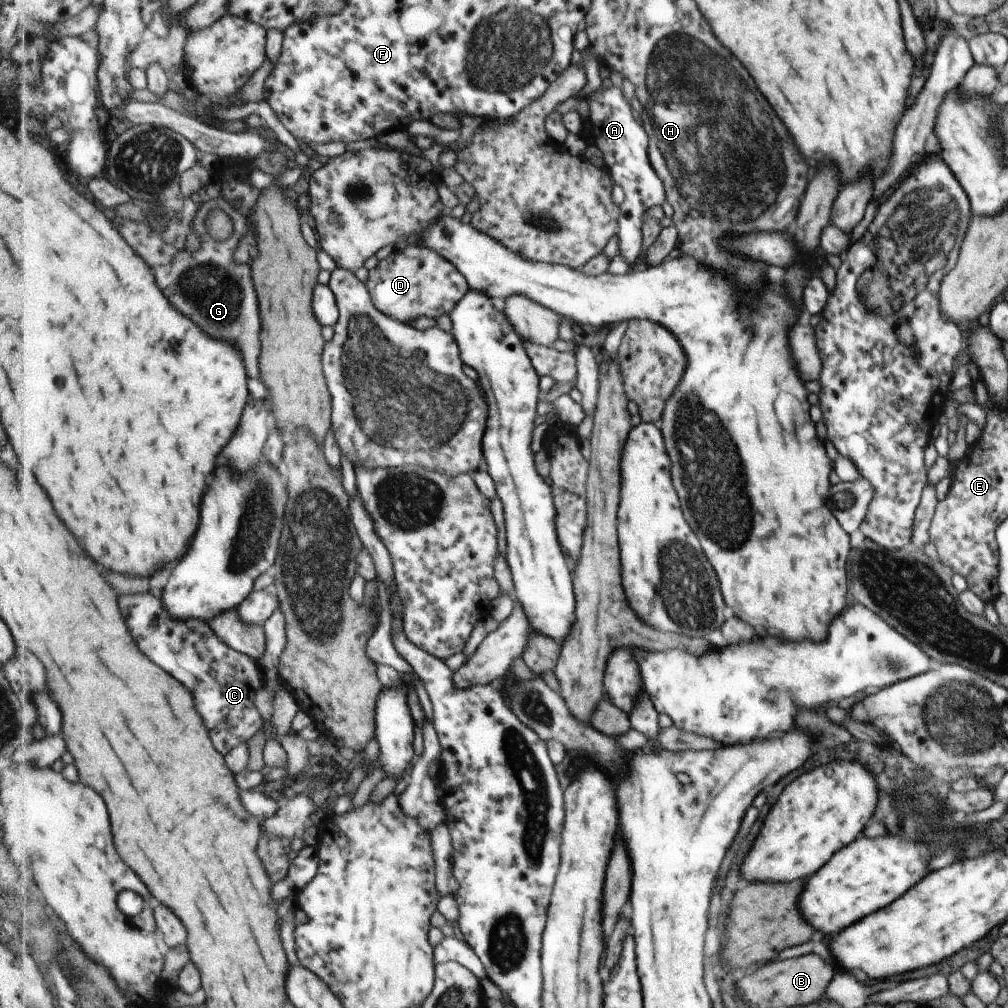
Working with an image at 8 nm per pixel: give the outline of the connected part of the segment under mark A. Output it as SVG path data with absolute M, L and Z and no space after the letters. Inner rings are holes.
M611 85L607 90L597 90L589 94L588 129L595 144L602 150L605 168L608 168L615 184L621 185L626 192L626 199L619 204L621 214L617 218L617 238L619 238L619 255L630 269L641 266L644 252L644 215L649 208L665 204L667 201L666 185L658 175L650 159L650 135L633 116L629 102L623 98L623 90Z

